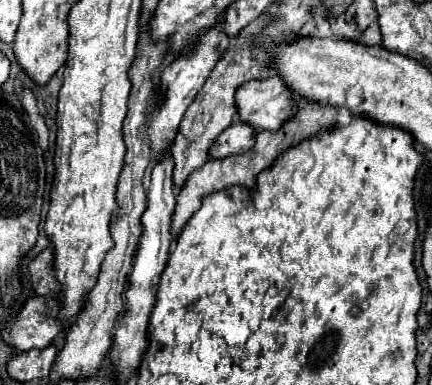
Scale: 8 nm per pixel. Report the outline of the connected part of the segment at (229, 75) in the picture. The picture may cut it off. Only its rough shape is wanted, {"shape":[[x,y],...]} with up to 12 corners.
{"shape":[[245,26],[189,104],[171,148],[175,194],[237,114],[235,90],[269,68]]}

